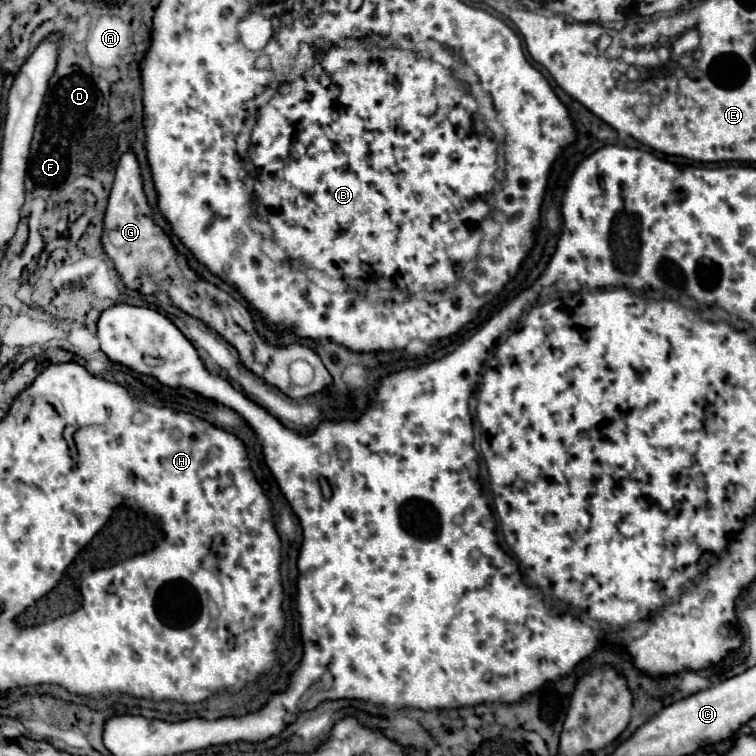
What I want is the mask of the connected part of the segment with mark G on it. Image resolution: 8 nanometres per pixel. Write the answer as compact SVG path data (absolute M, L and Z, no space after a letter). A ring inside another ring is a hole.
M127 150L115 172L113 190L109 196L107 212L105 212L105 232L103 232L103 246L107 256L113 260L117 272L121 274L123 282L131 290L139 290L143 294L151 294L155 290L165 290L171 296L171 302L181 308L183 312L203 320L207 326L217 330L229 344L233 344L241 356L241 362L255 372L257 376L265 378L269 384L277 386L289 398L305 398L309 394L321 392L325 386L331 384L331 376L323 366L321 358L305 344L293 342L289 346L269 344L265 338L259 336L253 324L253 316L247 306L235 300L225 290L217 288L215 284L203 280L187 262L183 254L171 244L171 238L155 224L151 216L151 206L143 192L143 178L137 156L133 150ZM295 360L305 360L315 368L315 378L309 386L295 386L289 378L289 366Z

